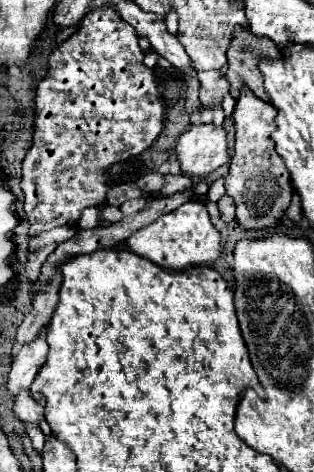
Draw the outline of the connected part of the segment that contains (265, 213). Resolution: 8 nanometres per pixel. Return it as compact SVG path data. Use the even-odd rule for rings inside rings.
M244 88L244 92L240 94L240 98L236 102L236 108L234 108L236 150L234 150L234 156L230 160L230 172L226 176L226 194L236 204L236 222L242 230L274 228L276 224L282 222L284 212L290 208L292 184L290 184L290 176L288 176L288 170L286 170L286 164L284 164L282 156L274 150L274 140L272 140L272 132L276 130L274 118L276 118L276 108L272 104L262 102L248 88Z

